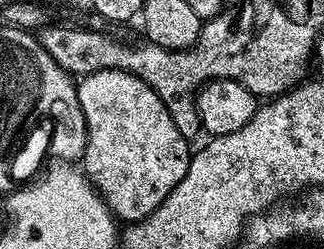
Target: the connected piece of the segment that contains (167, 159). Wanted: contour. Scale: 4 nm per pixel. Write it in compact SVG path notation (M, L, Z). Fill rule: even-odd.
M100 69L76 82L79 107L85 116L83 172L114 218L140 223L155 212L187 175L190 142L179 135L163 99L134 73Z

